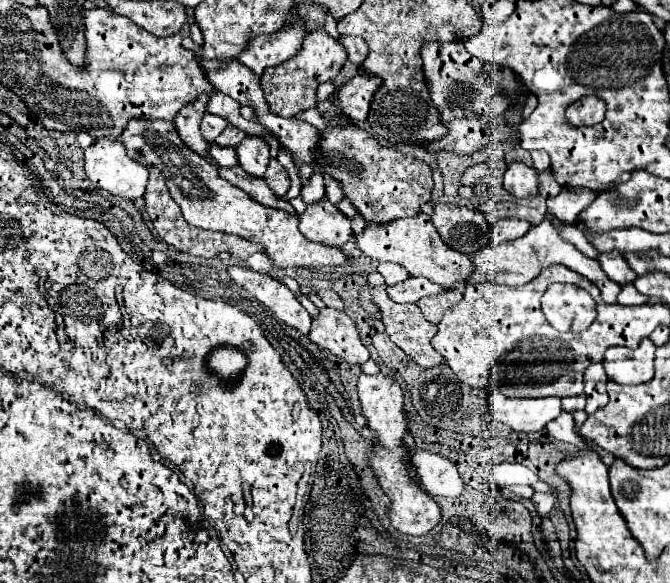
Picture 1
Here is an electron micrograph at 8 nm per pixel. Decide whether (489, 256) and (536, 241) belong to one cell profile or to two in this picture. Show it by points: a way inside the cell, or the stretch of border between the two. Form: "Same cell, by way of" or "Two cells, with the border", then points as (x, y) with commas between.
Same cell, by way of (508, 252), (523, 245)

